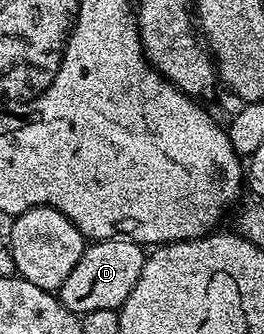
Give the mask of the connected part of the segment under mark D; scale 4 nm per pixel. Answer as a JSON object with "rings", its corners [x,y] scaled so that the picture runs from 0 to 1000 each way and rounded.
{"rings":[[[458,707],[345,722],[303,778],[288,778],[288,802],[273,802],[242,850],[212,871],[220,901],[299,946],[367,928],[447,928],[515,850],[530,802],[545,802],[557,763],[545,749],[538,760],[538,749],[527,728]]]}

